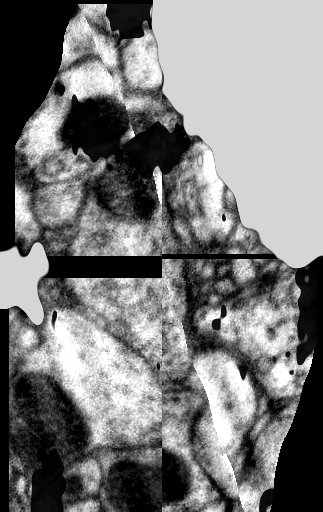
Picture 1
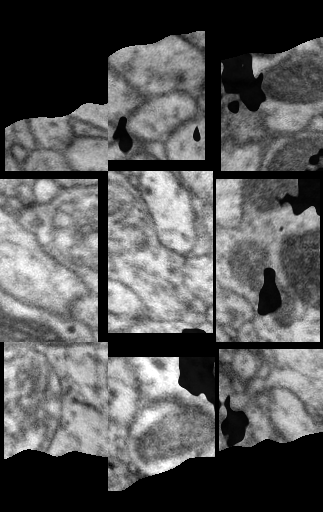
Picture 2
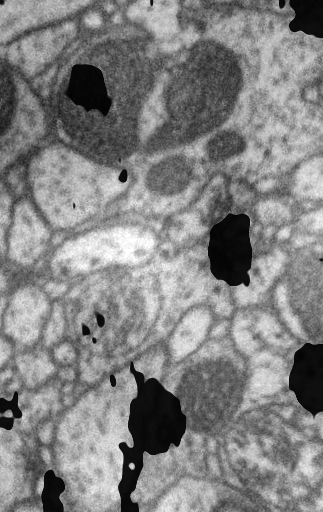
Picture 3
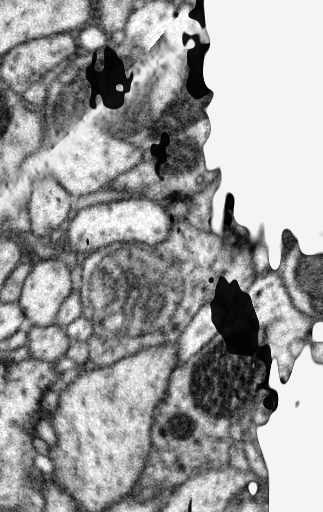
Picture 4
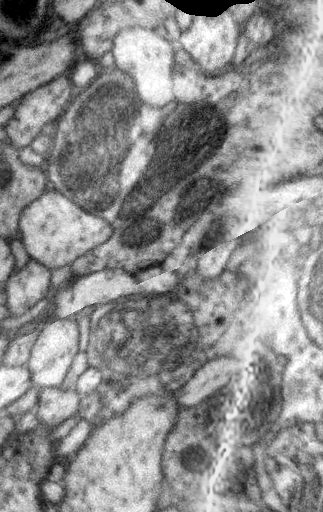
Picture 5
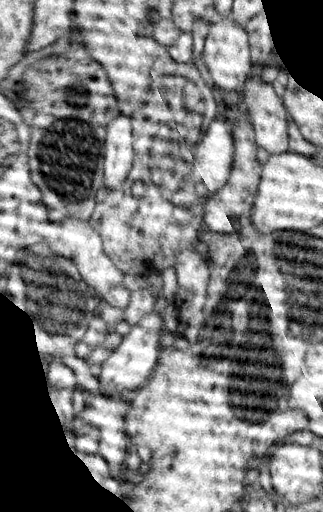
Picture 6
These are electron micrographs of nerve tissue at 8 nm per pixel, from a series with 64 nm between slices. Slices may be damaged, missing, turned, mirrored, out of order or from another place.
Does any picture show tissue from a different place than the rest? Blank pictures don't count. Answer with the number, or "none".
1

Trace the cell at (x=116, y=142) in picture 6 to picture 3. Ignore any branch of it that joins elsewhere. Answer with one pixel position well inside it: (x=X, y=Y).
(x=190, y=333)

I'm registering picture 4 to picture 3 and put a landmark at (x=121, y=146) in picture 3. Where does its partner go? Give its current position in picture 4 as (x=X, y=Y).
(x=139, y=123)

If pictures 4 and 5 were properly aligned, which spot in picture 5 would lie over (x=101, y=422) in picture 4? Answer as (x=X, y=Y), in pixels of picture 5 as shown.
(x=115, y=464)

